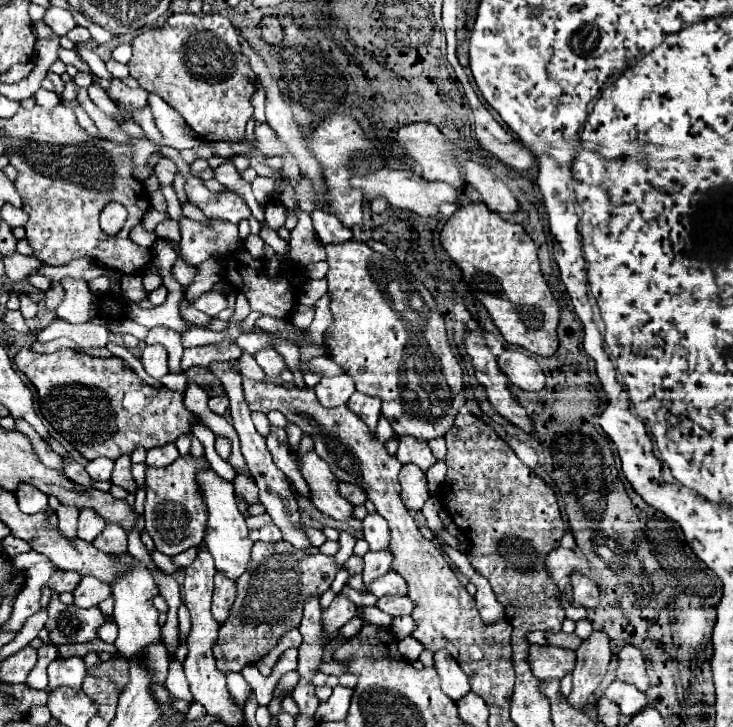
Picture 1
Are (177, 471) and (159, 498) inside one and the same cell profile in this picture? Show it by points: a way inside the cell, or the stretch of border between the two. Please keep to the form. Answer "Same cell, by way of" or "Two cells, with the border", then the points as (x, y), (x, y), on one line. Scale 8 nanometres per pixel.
Same cell, by way of (163, 488)

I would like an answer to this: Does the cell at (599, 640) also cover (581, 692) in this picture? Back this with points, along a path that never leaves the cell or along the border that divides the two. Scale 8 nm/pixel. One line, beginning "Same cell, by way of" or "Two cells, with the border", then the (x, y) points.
Same cell, by way of (588, 666)

